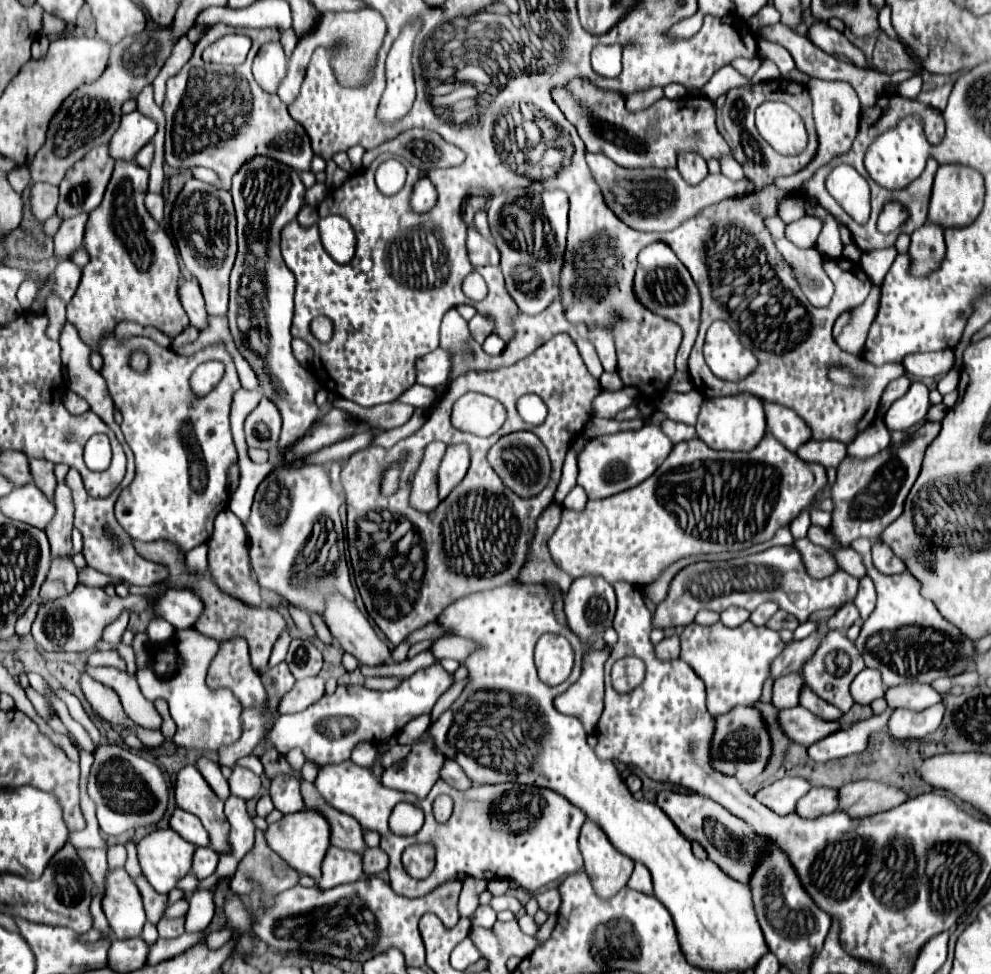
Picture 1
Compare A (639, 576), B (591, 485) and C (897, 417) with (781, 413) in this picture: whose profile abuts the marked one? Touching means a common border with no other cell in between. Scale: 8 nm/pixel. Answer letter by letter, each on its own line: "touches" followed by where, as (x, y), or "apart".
A: touches (780, 442)
B: apart
C: apart

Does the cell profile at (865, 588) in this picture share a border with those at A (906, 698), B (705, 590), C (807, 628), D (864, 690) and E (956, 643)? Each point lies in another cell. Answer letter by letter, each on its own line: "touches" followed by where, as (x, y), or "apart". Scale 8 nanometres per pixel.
A: apart
B: touches (857, 591)
C: apart
D: apart
E: touches (876, 596)

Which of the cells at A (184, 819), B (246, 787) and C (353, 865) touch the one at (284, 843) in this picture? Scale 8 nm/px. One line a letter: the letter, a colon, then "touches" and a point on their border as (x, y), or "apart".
A: apart
B: apart
C: touches (322, 862)

